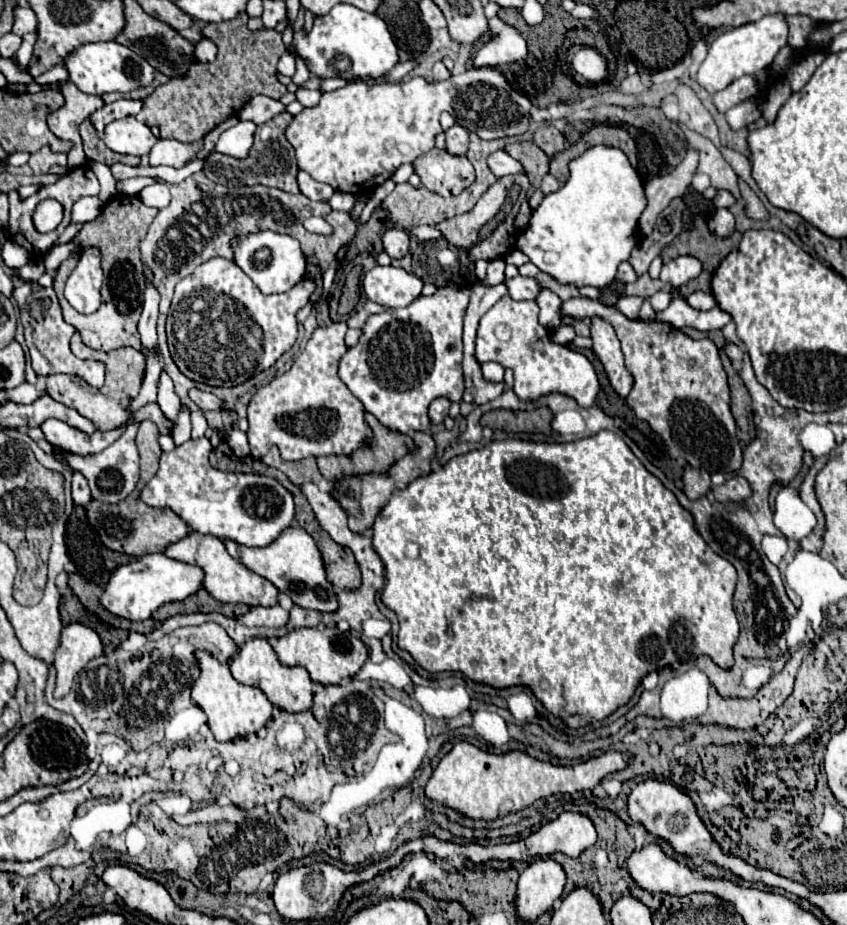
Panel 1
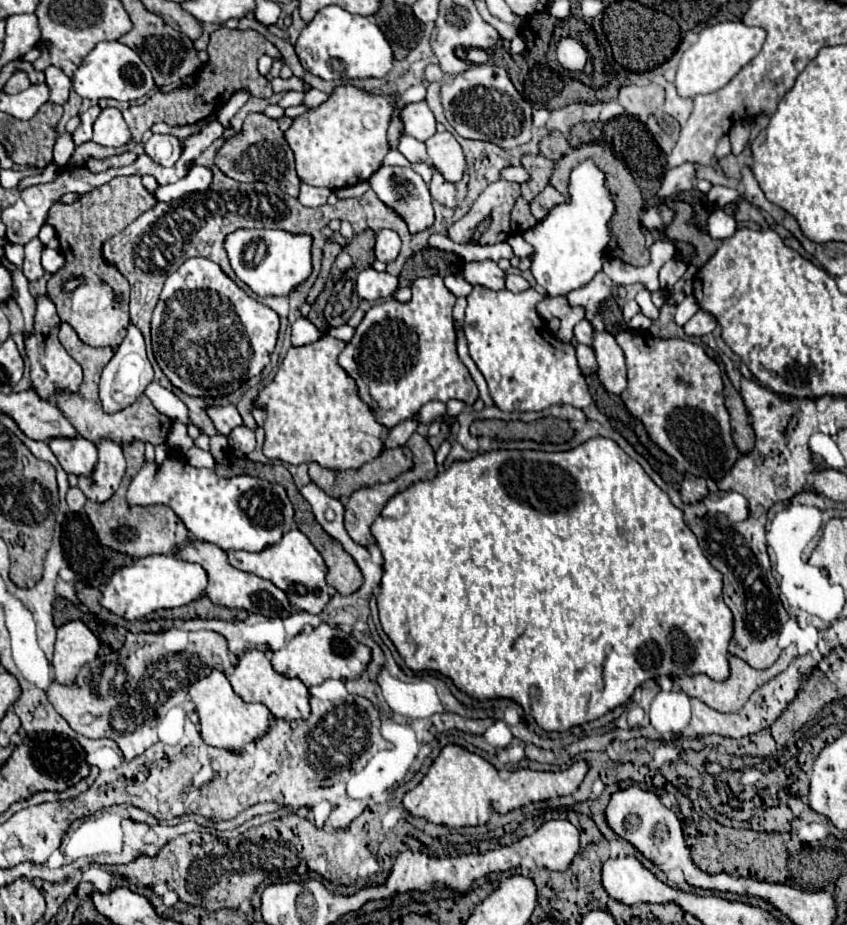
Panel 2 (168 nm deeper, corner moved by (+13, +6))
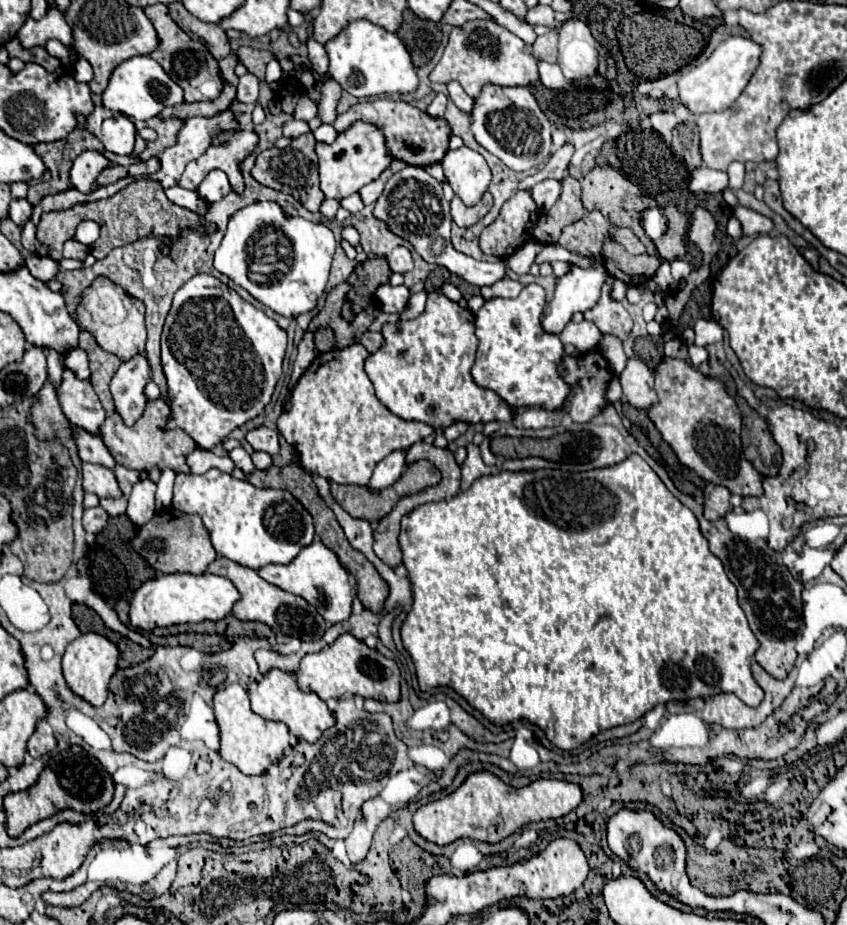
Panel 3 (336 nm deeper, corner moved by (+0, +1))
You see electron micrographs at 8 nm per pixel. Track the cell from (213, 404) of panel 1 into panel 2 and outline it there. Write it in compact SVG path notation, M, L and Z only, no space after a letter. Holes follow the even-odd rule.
M224 406L224 408L208 408L208 414L216 426L216 430L224 436L228 436L234 428L242 426L242 418L236 410L236 406Z

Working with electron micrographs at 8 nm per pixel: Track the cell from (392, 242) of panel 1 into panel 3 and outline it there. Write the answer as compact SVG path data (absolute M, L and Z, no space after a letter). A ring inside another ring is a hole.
M395 247L387 255L387 261L389 261L391 271L397 271L397 273L407 273L413 269L413 257L407 247Z

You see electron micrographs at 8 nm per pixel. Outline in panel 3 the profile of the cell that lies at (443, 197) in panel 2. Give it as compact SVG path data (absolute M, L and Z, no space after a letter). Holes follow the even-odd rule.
M485 193L481 197L481 201L477 205L473 205L473 207L467 207L459 197L453 197L453 201L451 201L451 217L453 217L453 221L457 225L463 225L463 227L473 225L475 221L479 221L491 209L491 203L493 203L491 193Z

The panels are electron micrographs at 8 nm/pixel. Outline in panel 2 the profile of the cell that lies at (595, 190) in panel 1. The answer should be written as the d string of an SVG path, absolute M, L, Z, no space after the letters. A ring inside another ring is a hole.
M592 160L578 164L570 176L568 202L552 208L544 222L522 234L536 250L530 270L536 282L546 288L546 296L566 296L570 290L586 286L602 270L604 248L610 240L606 224L614 214L614 202L604 186L604 178L606 174Z

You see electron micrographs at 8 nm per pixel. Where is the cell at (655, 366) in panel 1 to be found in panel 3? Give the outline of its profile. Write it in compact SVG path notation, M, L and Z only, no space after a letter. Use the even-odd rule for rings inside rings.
M665 357L653 369L653 377L657 403L647 409L647 415L655 423L661 437L677 453L679 461L705 481L723 485L735 495L761 495L763 477L743 455L741 413L735 399L729 395L725 381L703 375L687 361L673 357Z

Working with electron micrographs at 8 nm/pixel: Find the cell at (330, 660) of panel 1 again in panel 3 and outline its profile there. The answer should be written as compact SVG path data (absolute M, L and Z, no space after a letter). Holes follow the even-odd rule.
M341 633L333 645L327 645L317 653L307 653L301 659L297 685L301 691L315 691L323 701L341 695L361 695L391 703L399 699L399 667L393 659L383 657L375 649L369 649L353 635Z

